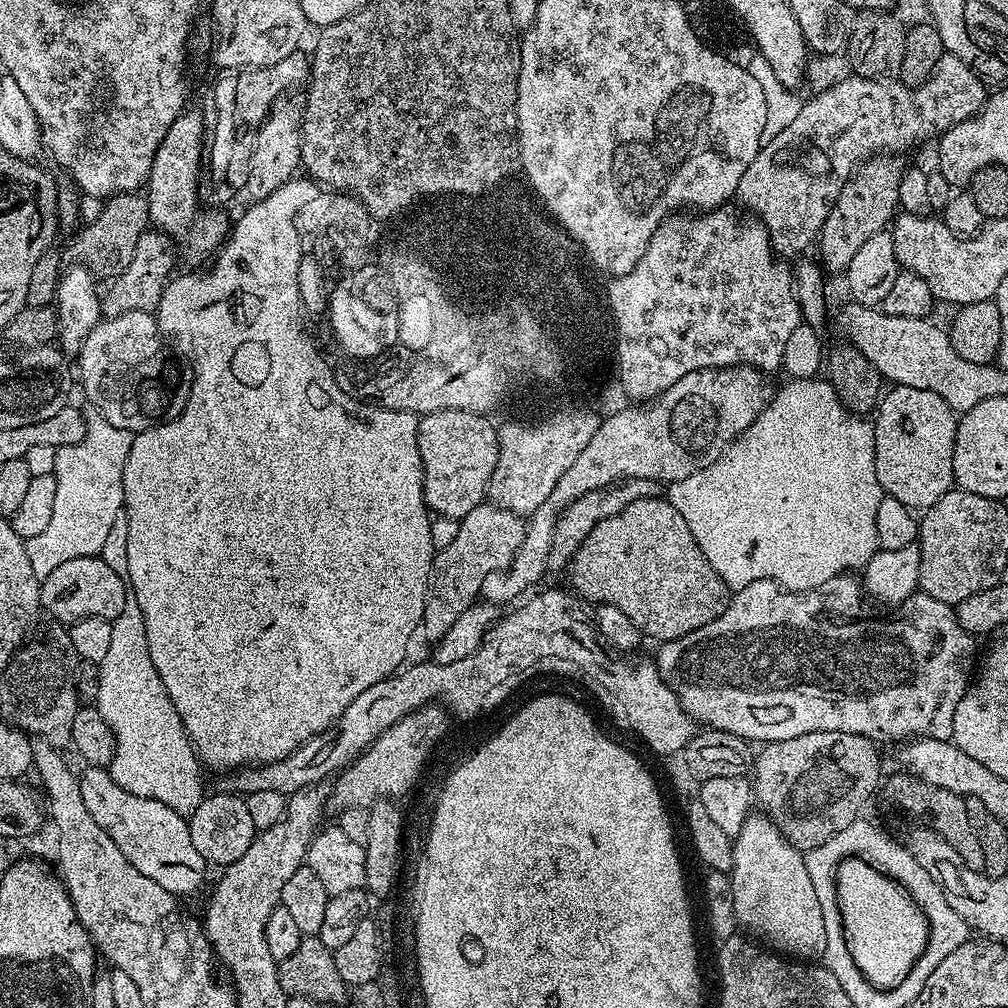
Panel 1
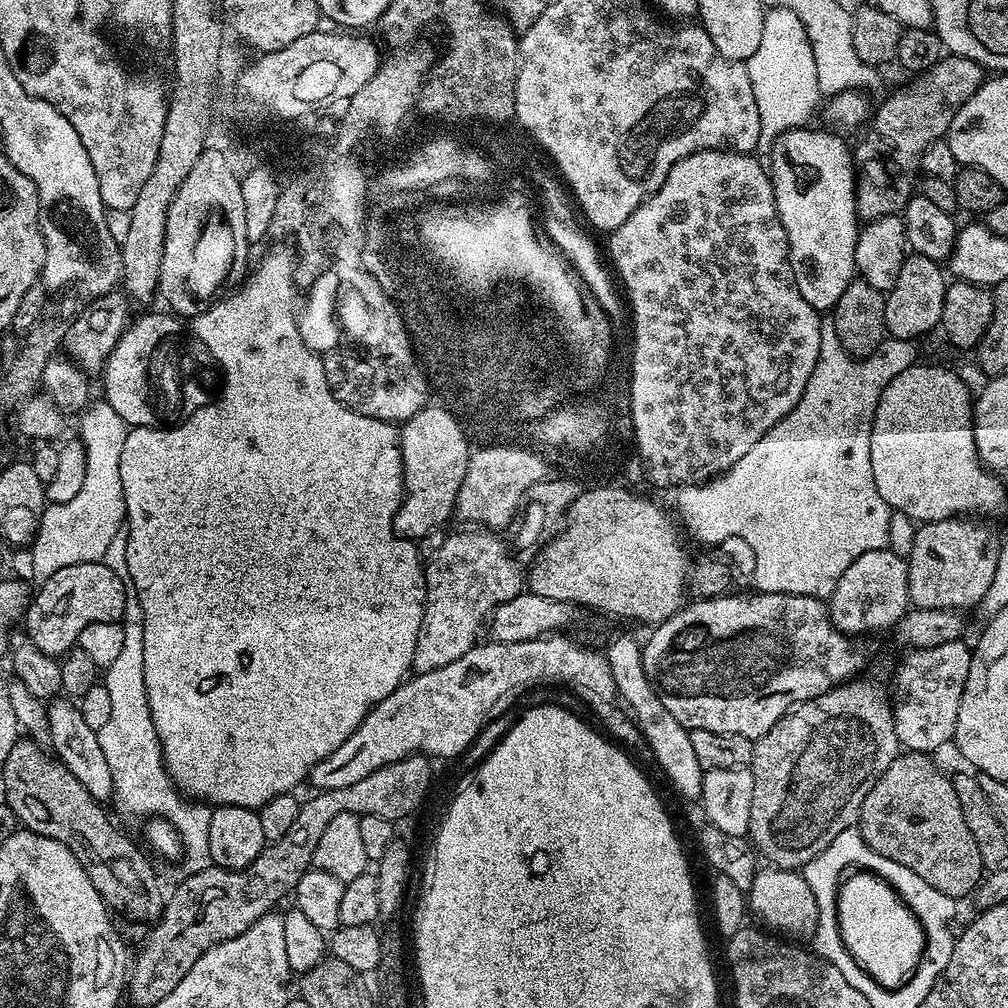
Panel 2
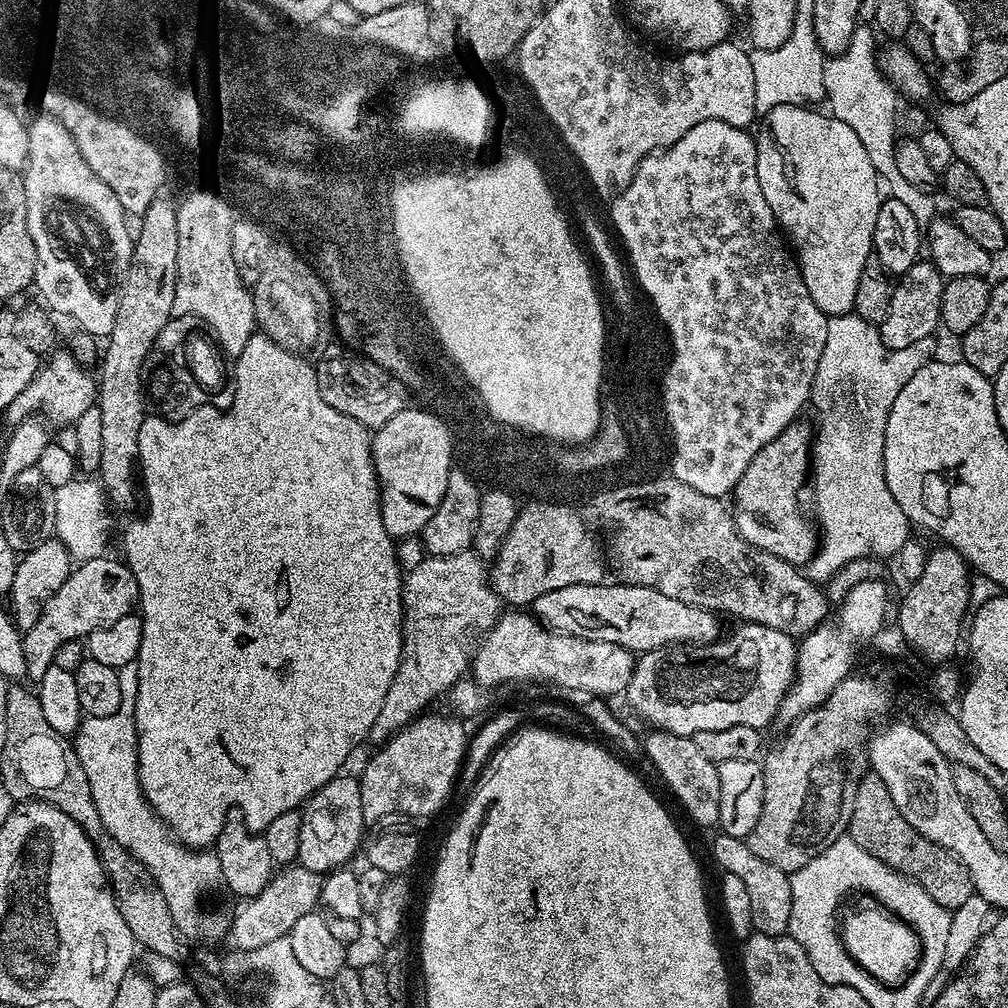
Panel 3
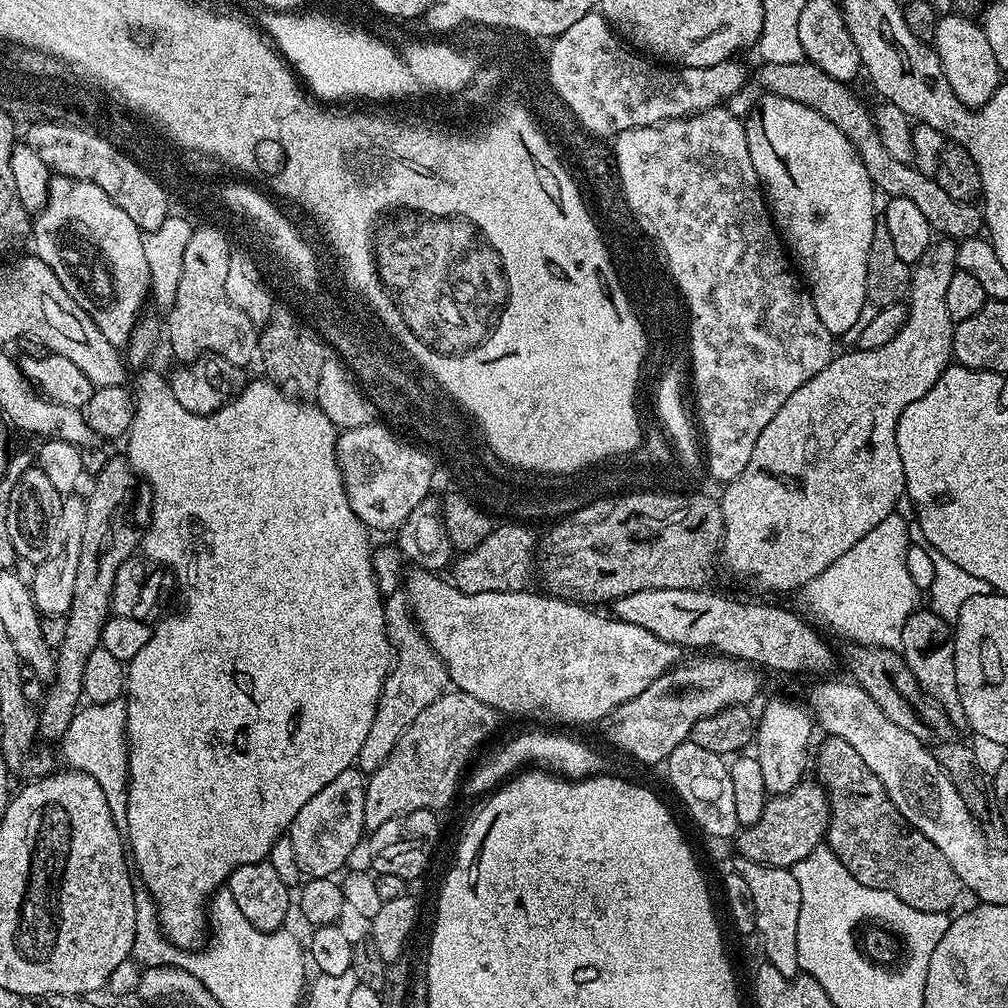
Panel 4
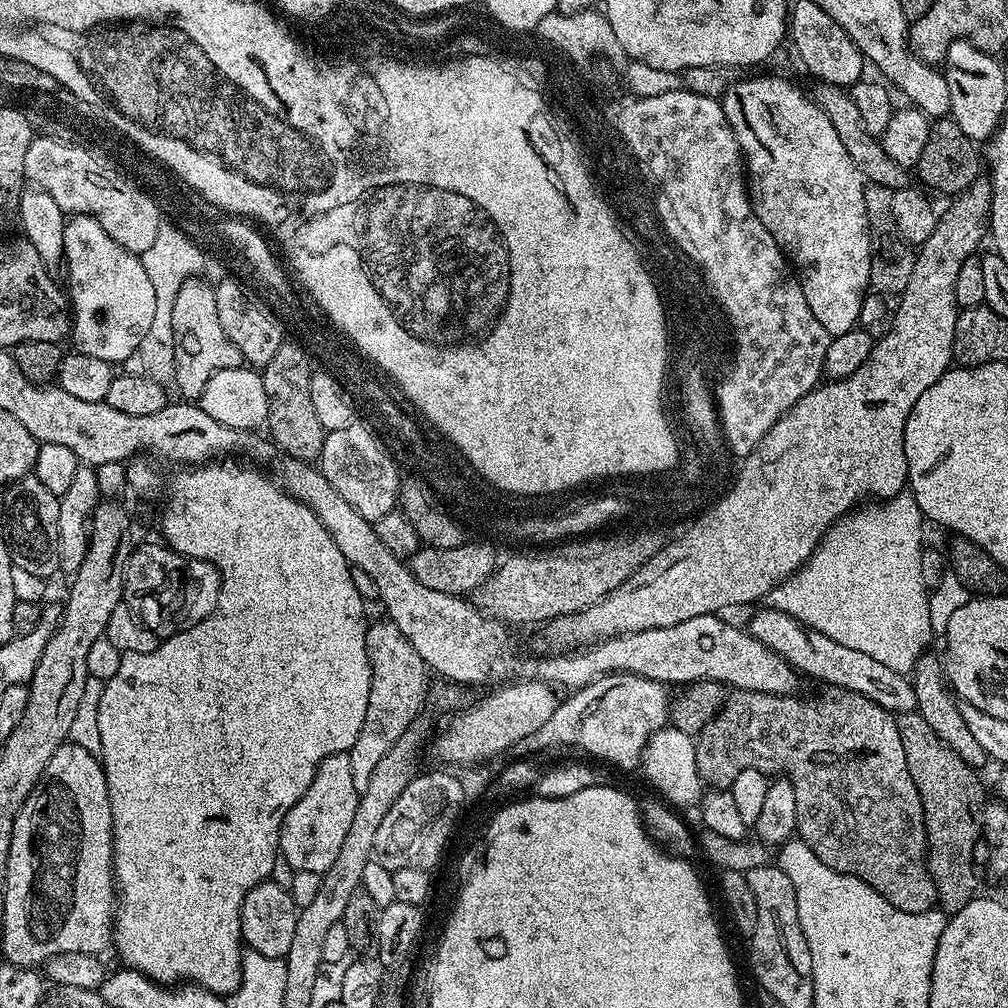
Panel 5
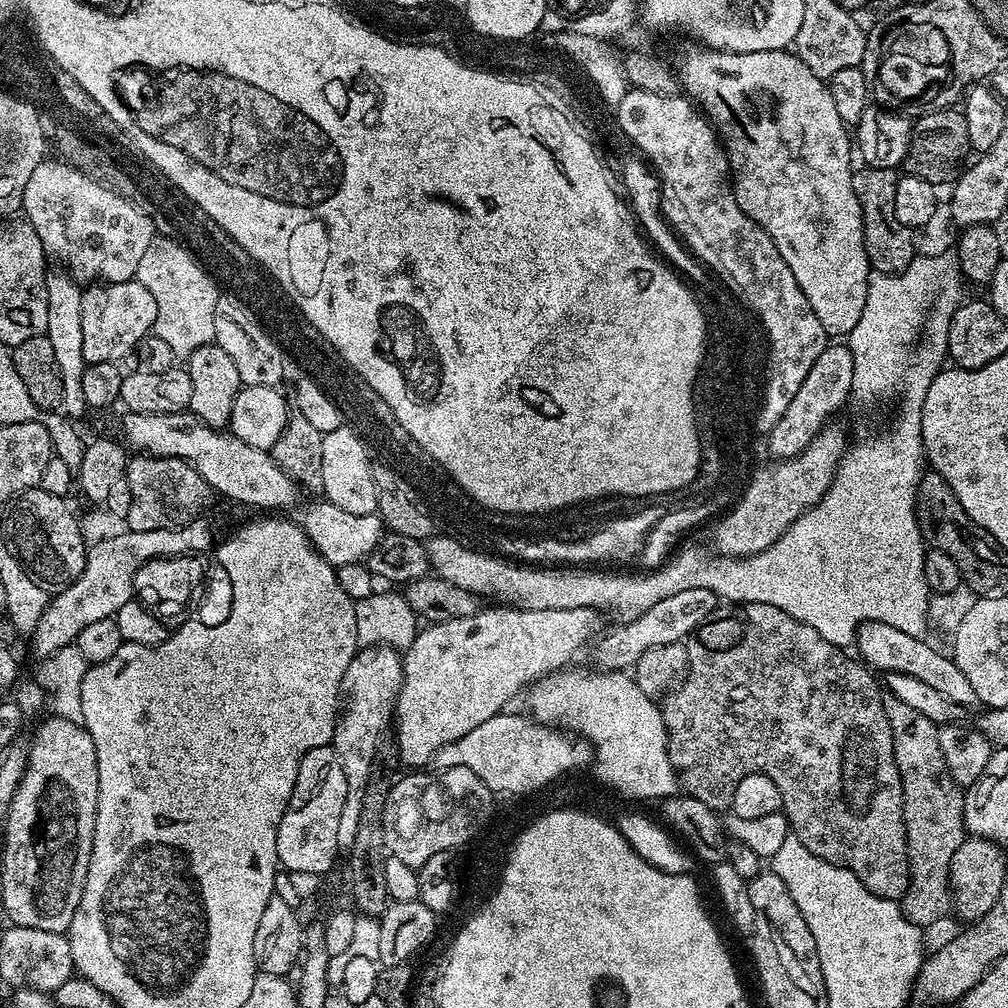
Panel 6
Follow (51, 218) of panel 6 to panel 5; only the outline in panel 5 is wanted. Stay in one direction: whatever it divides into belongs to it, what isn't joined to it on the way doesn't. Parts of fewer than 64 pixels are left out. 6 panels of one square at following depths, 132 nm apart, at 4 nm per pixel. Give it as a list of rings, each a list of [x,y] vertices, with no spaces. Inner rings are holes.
[[[40,134],[30,142],[30,150],[26,150],[24,179],[29,185],[48,192],[65,214],[94,216],[110,238],[117,240],[128,252],[142,254],[158,236],[156,209],[140,192],[133,191],[131,179],[125,178],[115,167],[107,168],[99,158],[83,143],[73,144]]]

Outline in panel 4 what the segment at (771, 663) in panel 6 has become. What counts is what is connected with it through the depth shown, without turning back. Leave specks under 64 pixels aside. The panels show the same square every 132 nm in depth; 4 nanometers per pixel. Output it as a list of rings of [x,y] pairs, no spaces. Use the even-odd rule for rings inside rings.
[[[828,736],[821,742],[820,749],[818,748],[819,744],[814,752],[814,772],[816,768],[815,775],[828,793],[826,844],[832,849],[838,862],[842,862],[842,866],[846,866],[846,870],[850,870],[850,874],[854,874],[854,878],[862,882],[862,886],[874,886],[874,890],[886,890],[902,898],[906,906],[914,906],[914,910],[951,913],[951,908],[960,900],[962,885],[958,874],[954,874],[954,866],[946,862],[942,850],[938,850],[938,846],[934,846],[934,842],[930,842],[918,829],[911,828],[902,818],[902,814],[898,814],[882,782],[878,782],[874,770],[870,770],[870,766],[862,762],[858,750],[854,750],[850,742],[842,742],[842,738],[837,736]]]

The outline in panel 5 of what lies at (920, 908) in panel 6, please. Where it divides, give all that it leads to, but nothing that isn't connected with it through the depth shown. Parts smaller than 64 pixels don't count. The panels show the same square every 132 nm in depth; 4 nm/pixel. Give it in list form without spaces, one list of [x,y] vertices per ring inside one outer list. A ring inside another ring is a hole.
[[[902,712],[896,716],[898,738],[902,738],[902,750],[906,750],[906,766],[910,770],[910,778],[914,778],[914,786],[918,786],[918,794],[924,811],[924,829],[928,835],[928,873],[934,878],[936,898],[939,907],[951,914],[962,910],[977,895],[976,868],[972,865],[972,855],[976,852],[976,844],[981,843],[984,831],[984,784],[979,780],[977,769],[970,767],[958,754],[954,754],[930,730],[930,722],[922,718],[920,713]]]

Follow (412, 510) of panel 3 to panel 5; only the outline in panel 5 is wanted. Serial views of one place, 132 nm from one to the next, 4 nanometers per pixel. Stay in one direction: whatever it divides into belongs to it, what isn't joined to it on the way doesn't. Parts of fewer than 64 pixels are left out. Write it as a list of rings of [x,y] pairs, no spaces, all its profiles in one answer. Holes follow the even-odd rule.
[[[364,422],[342,426],[342,430],[327,433],[322,442],[322,454],[318,461],[320,473],[362,514],[362,518],[373,522],[386,518],[386,514],[397,511],[402,483],[401,470],[392,453],[380,443],[380,437]]]

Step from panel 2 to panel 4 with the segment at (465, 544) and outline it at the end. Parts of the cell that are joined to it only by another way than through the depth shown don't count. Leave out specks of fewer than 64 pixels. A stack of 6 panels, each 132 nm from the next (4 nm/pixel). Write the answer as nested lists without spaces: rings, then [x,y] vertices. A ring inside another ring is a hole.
[[[399,590],[384,597],[384,617],[388,644],[394,653],[394,663],[384,680],[378,710],[374,714],[370,731],[366,734],[366,742],[362,742],[362,750],[358,750],[356,764],[365,774],[378,770],[386,762],[395,743],[414,718],[443,695],[450,684],[446,666],[422,634],[415,616],[412,615],[412,607],[408,604],[408,595],[404,591]]]

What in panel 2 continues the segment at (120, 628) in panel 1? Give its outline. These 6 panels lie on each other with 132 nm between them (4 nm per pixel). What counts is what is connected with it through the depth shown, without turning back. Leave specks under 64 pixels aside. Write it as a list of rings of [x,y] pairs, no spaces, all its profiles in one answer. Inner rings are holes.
[[[135,590],[128,592],[122,623],[124,626],[122,651],[115,662],[110,662],[102,676],[104,689],[110,694],[110,718],[106,721],[106,726],[98,730],[98,742],[102,746],[102,754],[106,754],[106,766],[110,766],[112,775],[114,804],[132,816],[165,820],[170,826],[174,826],[174,830],[180,836],[183,871],[197,872],[212,864],[210,858],[212,808],[200,802],[186,802],[164,765],[158,730],[154,730],[154,718],[150,714],[150,702],[146,698],[146,674],[142,670],[144,619]]]

